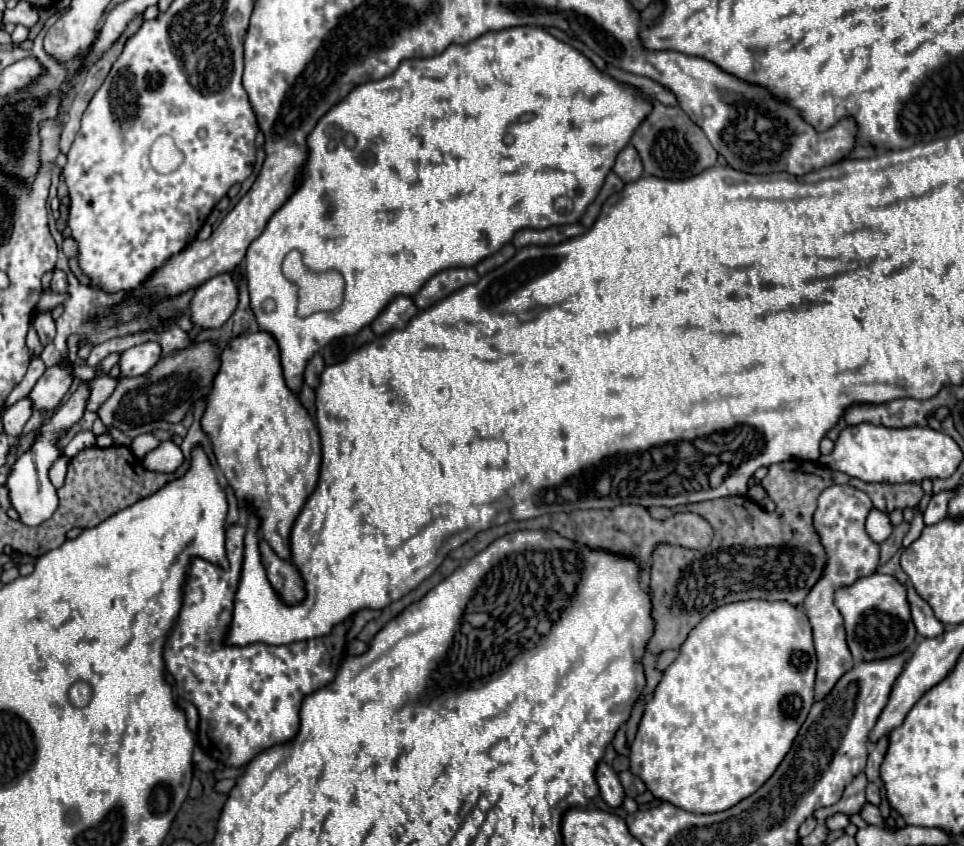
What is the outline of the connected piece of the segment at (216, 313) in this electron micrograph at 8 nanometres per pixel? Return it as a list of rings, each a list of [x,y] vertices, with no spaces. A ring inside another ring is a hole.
[[[218,274],[198,286],[190,314],[192,322],[200,328],[220,328],[238,306],[238,286],[232,274]]]

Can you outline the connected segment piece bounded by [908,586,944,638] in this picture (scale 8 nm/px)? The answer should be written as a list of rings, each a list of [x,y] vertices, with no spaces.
[[[912,586],[908,588],[908,604],[910,604],[910,610],[912,610],[912,620],[914,620],[920,636],[934,638],[934,636],[944,632],[942,622],[936,620],[932,608],[916,594],[916,590]]]

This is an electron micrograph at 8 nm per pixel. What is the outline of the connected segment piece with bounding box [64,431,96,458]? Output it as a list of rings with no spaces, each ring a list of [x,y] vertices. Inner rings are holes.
[[[82,431],[76,434],[64,448],[64,454],[72,458],[78,454],[80,450],[86,450],[86,448],[92,448],[92,446],[96,446],[94,434],[92,434],[91,431]]]

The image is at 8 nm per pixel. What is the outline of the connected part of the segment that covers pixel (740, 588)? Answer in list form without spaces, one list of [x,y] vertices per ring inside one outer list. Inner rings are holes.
[[[786,460],[780,464],[772,464],[768,468],[762,486],[766,488],[768,496],[774,500],[774,512],[764,512],[756,502],[748,500],[746,496],[726,496],[710,502],[688,504],[680,508],[650,508],[654,518],[668,518],[676,512],[696,512],[704,516],[714,528],[714,540],[704,550],[688,550],[680,546],[662,544],[656,548],[652,556],[652,574],[650,574],[650,602],[652,602],[652,620],[654,620],[654,634],[646,644],[646,650],[652,654],[660,654],[664,650],[676,650],[688,636],[688,632],[714,608],[738,600],[762,598],[762,600],[784,600],[792,606],[798,606],[810,588],[820,578],[826,566],[826,554],[820,544],[818,534],[812,528],[812,514],[816,502],[816,486],[830,486],[830,484],[850,484],[850,476],[842,472],[834,472],[830,468],[822,468],[818,462],[806,460]]]

